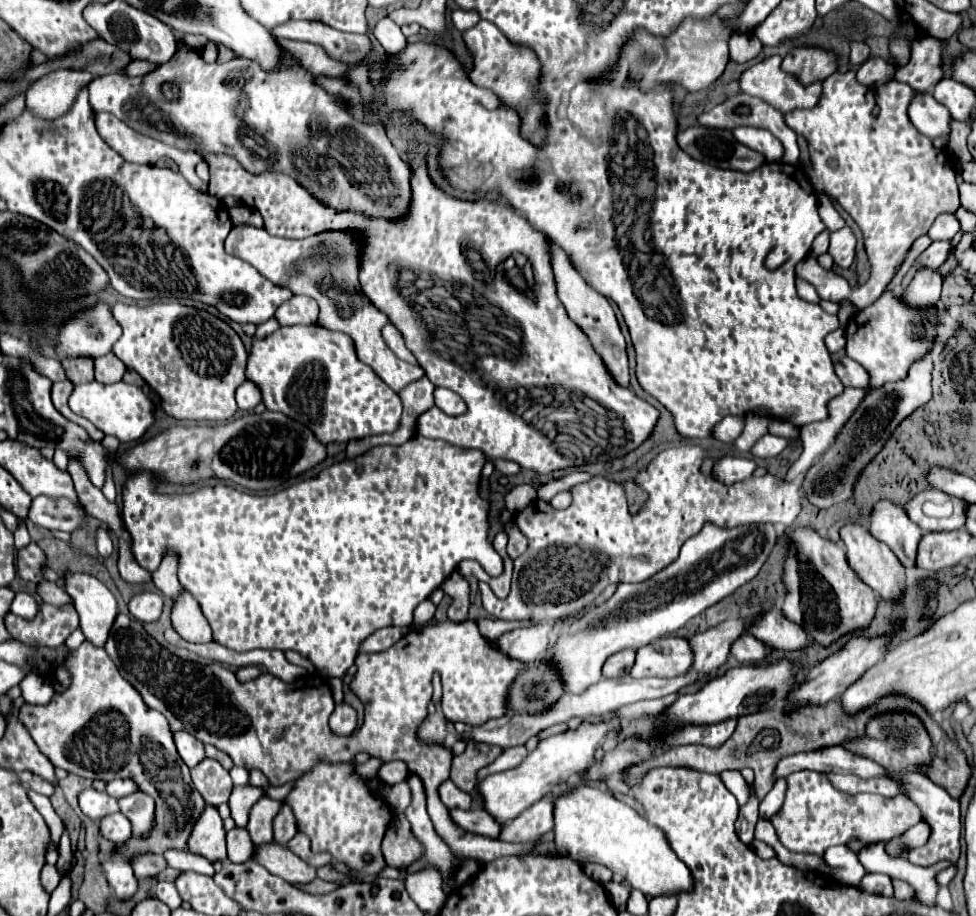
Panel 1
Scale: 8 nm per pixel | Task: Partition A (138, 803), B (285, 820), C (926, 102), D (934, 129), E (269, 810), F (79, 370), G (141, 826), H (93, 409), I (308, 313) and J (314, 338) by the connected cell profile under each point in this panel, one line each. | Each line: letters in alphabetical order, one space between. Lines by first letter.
A G
B
C D
E
F
H
I
J

